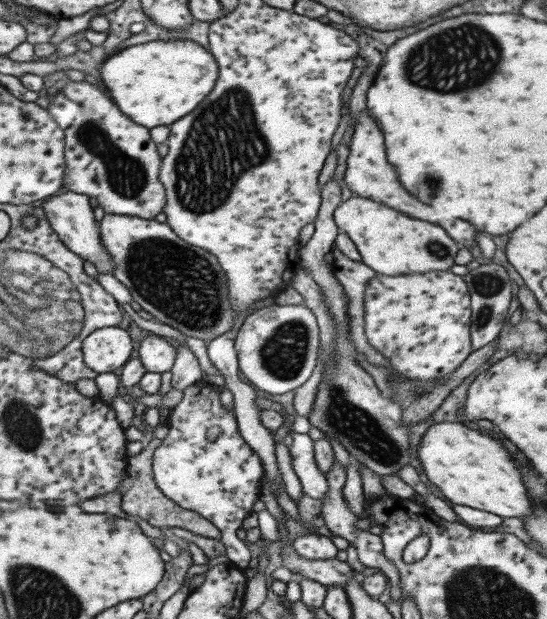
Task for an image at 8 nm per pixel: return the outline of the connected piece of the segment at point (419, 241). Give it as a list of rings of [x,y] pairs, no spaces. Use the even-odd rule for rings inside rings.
[[[352,195],[340,202],[333,211],[333,220],[338,233],[344,233],[353,242],[361,263],[382,275],[447,271],[459,251],[453,239],[442,233],[438,225],[412,219],[370,198]]]

